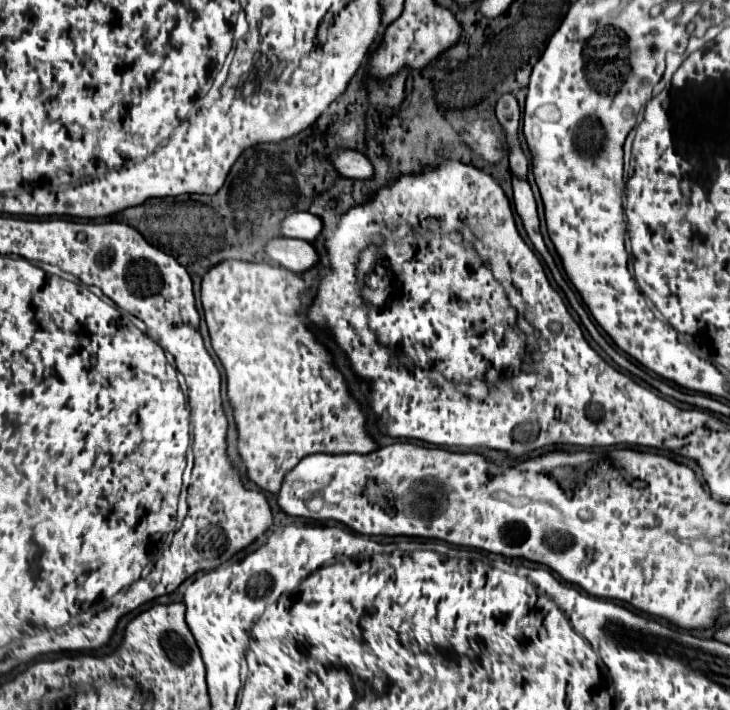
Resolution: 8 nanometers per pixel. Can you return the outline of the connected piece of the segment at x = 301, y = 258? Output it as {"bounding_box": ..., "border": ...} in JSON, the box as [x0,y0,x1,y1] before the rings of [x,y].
{"bounding_box":[266,238,318,274],"border":[[[276,238],[270,240],[266,246],[268,256],[278,262],[280,266],[288,268],[294,274],[304,274],[318,264],[318,254],[314,246],[306,240],[296,238]]]}

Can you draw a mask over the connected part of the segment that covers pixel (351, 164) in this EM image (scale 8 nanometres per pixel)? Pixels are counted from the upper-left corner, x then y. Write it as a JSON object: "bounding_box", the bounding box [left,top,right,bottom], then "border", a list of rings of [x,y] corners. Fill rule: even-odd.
{"bounding_box":[332,150,374,180],"border":[[[338,150],[332,154],[334,158],[332,164],[334,168],[346,176],[346,178],[354,178],[354,180],[368,180],[374,176],[374,166],[370,164],[370,160],[354,150]]]}

